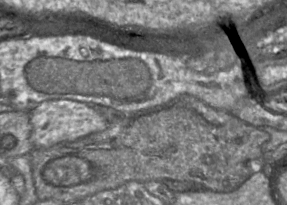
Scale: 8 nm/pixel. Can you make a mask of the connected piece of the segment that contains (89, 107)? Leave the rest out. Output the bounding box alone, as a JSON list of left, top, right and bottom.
[29,99,109,149]

